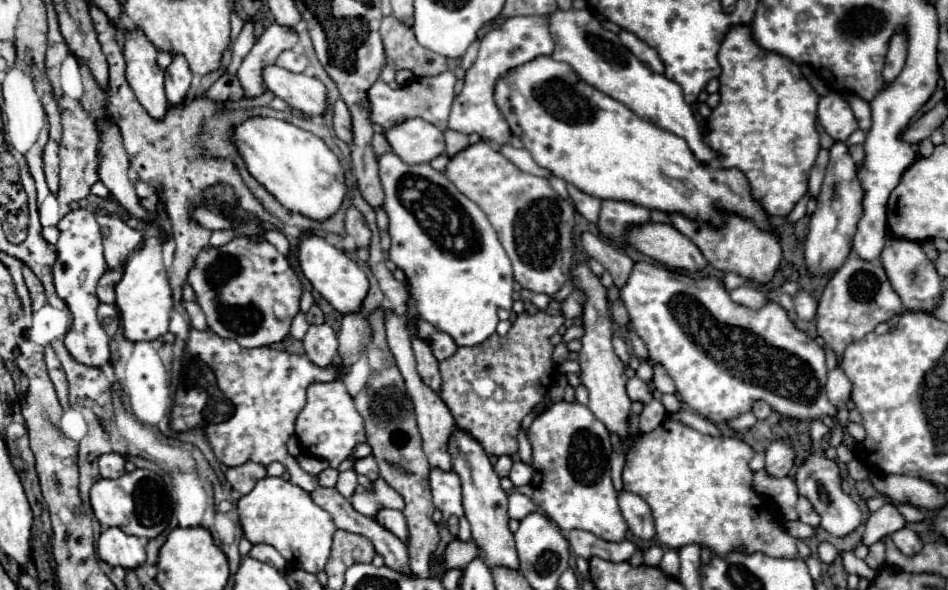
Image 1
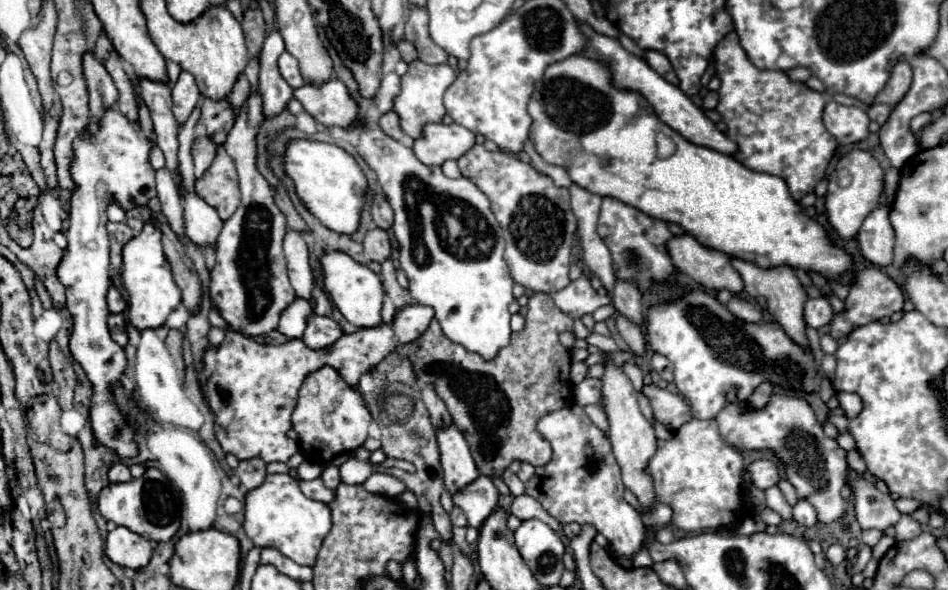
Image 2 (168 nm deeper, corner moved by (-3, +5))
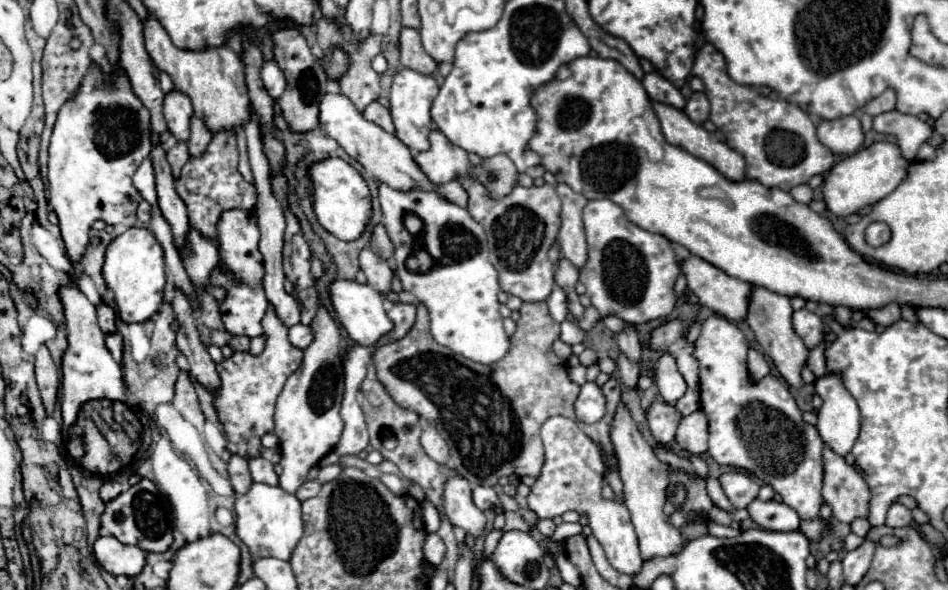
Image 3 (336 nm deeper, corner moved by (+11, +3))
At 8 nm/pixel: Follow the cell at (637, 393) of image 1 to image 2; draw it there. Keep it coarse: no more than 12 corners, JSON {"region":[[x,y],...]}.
{"region":[[653,384],[643,392],[655,418],[669,432],[677,432],[693,418],[681,394]]}

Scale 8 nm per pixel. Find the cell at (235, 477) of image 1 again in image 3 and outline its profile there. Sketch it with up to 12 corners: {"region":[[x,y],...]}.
{"region":[[233,454],[227,462],[237,496],[253,484],[247,460]]}

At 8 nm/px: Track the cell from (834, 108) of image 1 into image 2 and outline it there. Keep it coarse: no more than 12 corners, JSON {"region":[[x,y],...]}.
{"region":[[829,102],[823,122],[841,144],[869,136],[867,112]]}

